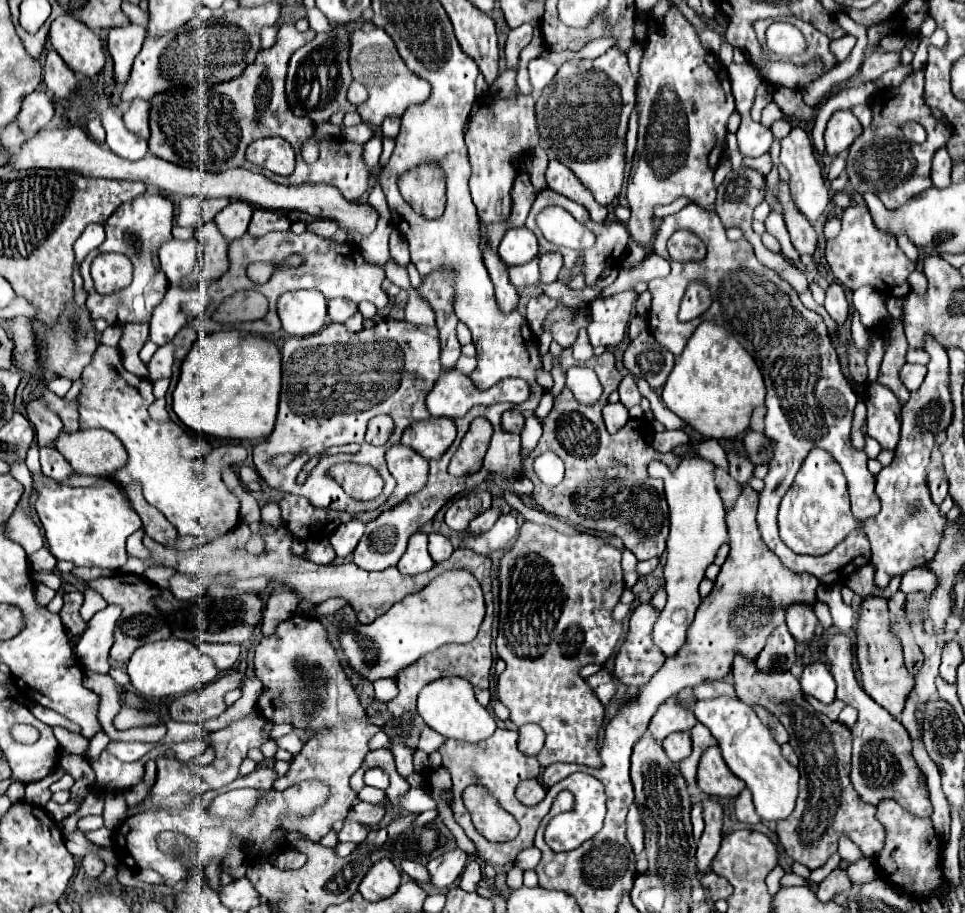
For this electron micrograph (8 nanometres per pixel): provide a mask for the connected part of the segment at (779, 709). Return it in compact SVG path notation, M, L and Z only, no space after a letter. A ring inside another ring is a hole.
M737 656L733 660L733 680L739 700L749 706L761 704L779 718L789 732L789 744L799 756L801 780L797 806L789 818L777 822L777 834L785 854L809 870L815 870L837 850L839 836L849 834L863 856L873 860L883 850L887 832L883 832L875 816L875 806L865 804L849 782L851 732L843 724L831 722L825 714L817 714L803 698L799 680L791 672L761 674L753 660Z

